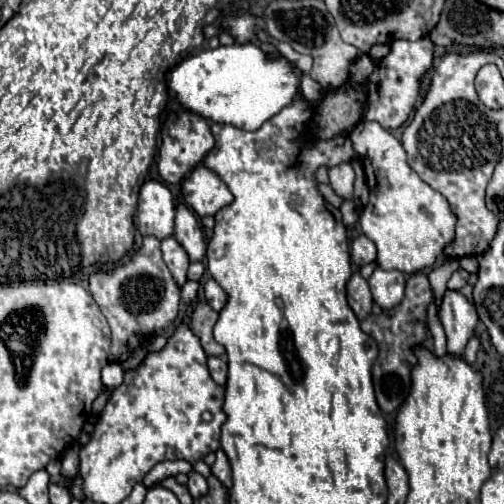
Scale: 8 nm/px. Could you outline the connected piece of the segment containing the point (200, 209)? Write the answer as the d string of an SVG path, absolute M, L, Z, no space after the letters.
M195 167L189 177L185 177L183 187L181 187L185 203L199 215L215 215L225 203L233 201L233 195L229 195L229 189L213 171L207 167Z

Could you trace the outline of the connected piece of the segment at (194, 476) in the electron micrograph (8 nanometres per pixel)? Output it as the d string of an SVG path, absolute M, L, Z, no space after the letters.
M195 471L189 473L187 489L189 489L189 493L193 495L193 499L197 499L197 497L201 497L201 495L207 495L207 481L205 481L205 477L199 475L199 473L195 473Z

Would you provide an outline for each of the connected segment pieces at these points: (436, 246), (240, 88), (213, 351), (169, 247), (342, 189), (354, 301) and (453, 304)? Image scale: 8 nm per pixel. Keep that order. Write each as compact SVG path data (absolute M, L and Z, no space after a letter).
M361 121L349 137L357 159L363 165L371 193L369 205L359 211L359 225L363 233L377 245L377 267L397 269L401 273L417 273L435 265L435 261L443 255L445 245L453 239L457 221L447 199L419 179L419 175L407 163L401 141L397 141L379 123Z
M235 43L229 47L202 50L183 59L173 71L169 69L165 73L165 79L167 79L167 87L177 95L179 103L185 109L197 115L203 115L205 119L211 119L215 123L229 123L245 131L255 131L257 127L261 127L261 123L265 123L265 119L271 119L273 115L277 115L277 111L281 111L293 101L299 89L301 71L295 69L287 59L269 61L267 55L257 45L251 45L251 43L237 45Z
M201 299L195 303L193 311L191 311L191 331L201 339L201 347L207 355L223 355L225 347L221 347L215 339L213 339L213 325L217 323L217 313Z
M167 237L161 241L161 251L163 251L163 261L167 263L175 283L183 287L183 283L187 281L187 267L189 267L189 257L185 249L177 243L175 237Z
M341 163L329 169L329 185L339 197L353 199L353 181L355 181L355 171L351 163Z
M353 275L349 279L349 283L347 283L347 299L349 299L349 305L355 311L359 321L363 321L371 313L371 307L373 307L371 291L369 291L367 281L361 275Z
M447 289L441 301L439 319L447 333L447 351L451 355L461 355L479 321L473 303L469 303L459 291Z

